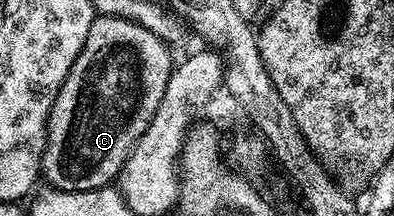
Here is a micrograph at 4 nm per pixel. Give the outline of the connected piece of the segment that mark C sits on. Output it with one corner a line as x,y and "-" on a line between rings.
97,16
92,19
90,24
90,32
86,36
86,44
82,44
82,52
78,52
78,56
74,60
74,64
70,68
70,72
66,76
66,80
60,85
58,96
54,100
54,104
50,108
50,116
48,117
48,135
46,136
46,148
44,155
40,161
40,169
42,178
53,190
101,190
103,186
112,186
119,179
123,172
123,166
127,162
133,148
138,144
139,137
146,132
150,126
150,122
154,119
154,114
158,111
158,106
162,101
163,93
166,92
167,81
170,80
174,69
174,61
172,62
172,54
169,43
164,42
154,33
147,31
146,28
138,23
131,22
128,19
111,18

